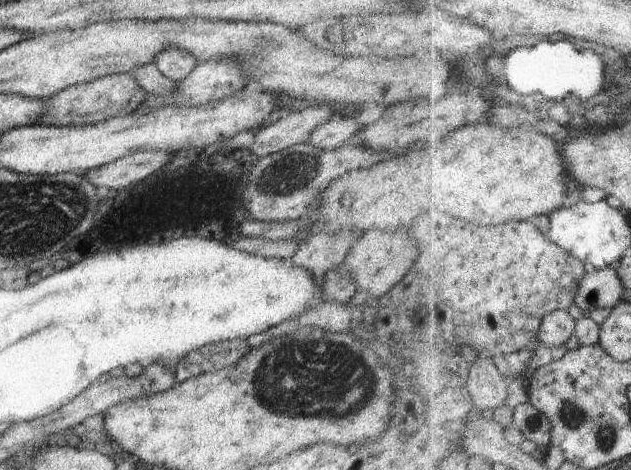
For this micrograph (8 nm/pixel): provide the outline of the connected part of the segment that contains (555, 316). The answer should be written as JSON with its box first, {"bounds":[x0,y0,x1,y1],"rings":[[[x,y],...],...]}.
{"bounds":[539,310,575,348],"rings":[[[557,310],[544,318],[539,342],[551,348],[565,346],[575,334],[575,320],[567,310]]]}

